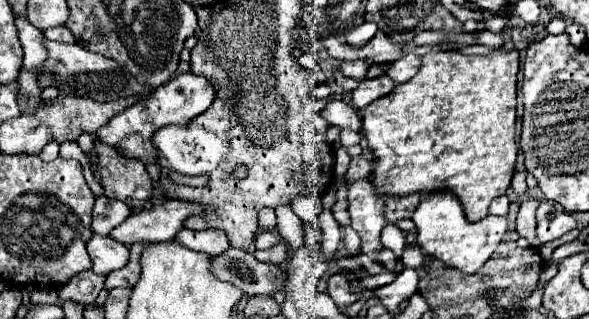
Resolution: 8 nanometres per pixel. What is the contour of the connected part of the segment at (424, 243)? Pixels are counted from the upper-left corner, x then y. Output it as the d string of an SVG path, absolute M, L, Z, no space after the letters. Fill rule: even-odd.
M449 190L423 194L421 204L415 210L413 222L417 226L417 244L421 246L421 250L433 258L443 260L447 266L459 268L465 274L475 274L489 260L497 242L507 230L505 216L489 214L479 222L469 222L465 218L459 198L455 198L455 194L451 194Z

